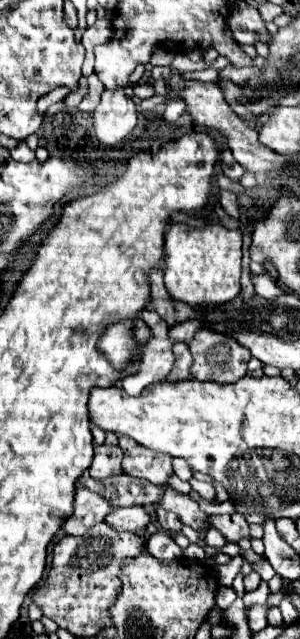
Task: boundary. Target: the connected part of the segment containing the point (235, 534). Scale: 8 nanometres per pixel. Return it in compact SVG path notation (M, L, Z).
M240 513L234 515L210 515L210 525L220 529L220 533L234 543L240 543L242 539L252 539L250 531L248 531L248 523Z

